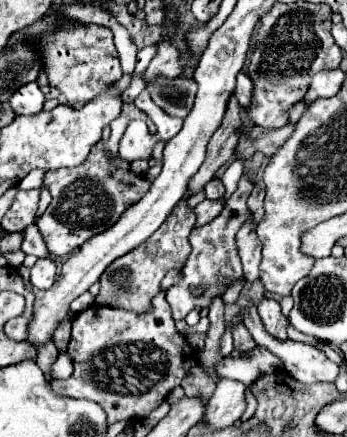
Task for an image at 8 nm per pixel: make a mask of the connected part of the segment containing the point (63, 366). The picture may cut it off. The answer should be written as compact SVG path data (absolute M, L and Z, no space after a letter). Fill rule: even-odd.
M65 354L65 356L59 356L59 360L53 364L53 376L55 378L67 378L71 372L73 372L73 364L71 364L71 360L69 360L69 356Z

